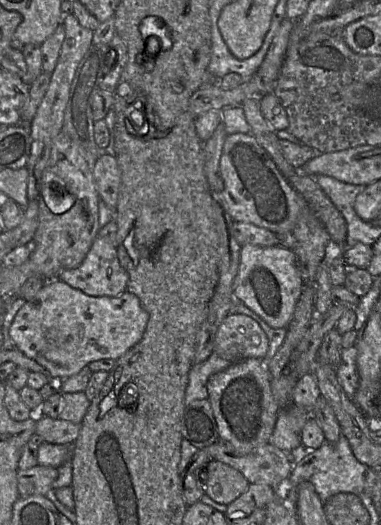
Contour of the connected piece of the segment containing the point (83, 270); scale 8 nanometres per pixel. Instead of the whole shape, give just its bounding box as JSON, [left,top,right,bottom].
[58,236,129,297]

